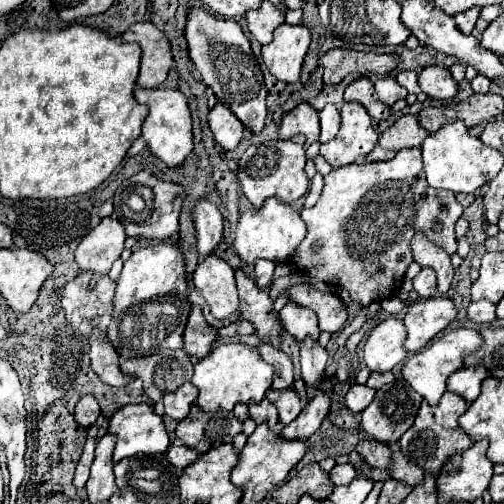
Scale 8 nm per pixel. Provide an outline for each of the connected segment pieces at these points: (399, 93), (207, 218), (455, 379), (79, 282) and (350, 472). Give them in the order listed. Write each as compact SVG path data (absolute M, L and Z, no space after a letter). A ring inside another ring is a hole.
M391 75L375 79L375 89L377 89L379 99L381 99L385 105L393 105L395 101L405 99L405 95L407 95L407 91L405 91L405 89L395 81L395 77L391 77Z
M197 201L193 207L193 225L197 233L197 251L207 257L223 235L223 215L211 201Z
M461 367L457 373L453 373L447 379L447 391L457 393L459 397L463 397L467 401L467 405L471 405L479 393L481 393L481 383L483 379L487 379L489 373L485 367Z
M91 271L79 273L73 283L67 283L61 299L67 321L75 331L83 335L89 335L93 327L105 329L113 313L115 281L111 281L109 277L101 277L95 287L89 289L91 277Z
M335 465L333 469L331 469L331 473L329 473L329 477L331 477L331 481L335 483L335 485L349 485L353 479L355 479L355 469L353 469L353 465Z

